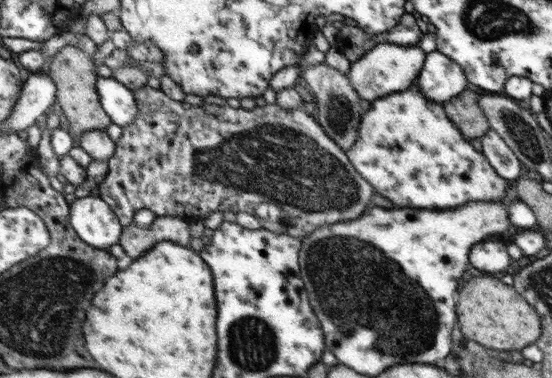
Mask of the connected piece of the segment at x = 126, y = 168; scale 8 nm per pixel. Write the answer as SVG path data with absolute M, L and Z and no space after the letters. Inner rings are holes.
M144 84L142 87L133 91L135 101L138 103L139 115L136 115L135 121L121 128L121 134L116 141L116 151L114 155L107 160L108 167L106 175L102 182L95 189L95 194L115 210L115 216L119 218L120 225L132 223L132 215L138 209L149 209L158 217L180 217L183 219L205 218L213 211L231 211L246 212L259 221L260 227L271 230L274 233L283 233L284 235L301 239L308 233L315 231L321 225L335 224L346 220L355 220L363 215L362 211L368 205L368 199L372 195L372 187L360 177L359 172L351 165L347 154L340 149L339 145L329 136L324 135L323 127L314 123L314 119L300 111L300 108L294 110L284 110L276 102L265 104L264 106L255 106L251 110L240 108L234 109L230 106L218 106L215 104L201 104L191 106L184 101L174 101L171 97L160 89L154 89ZM260 205L266 205L267 215L256 215L256 209Z

